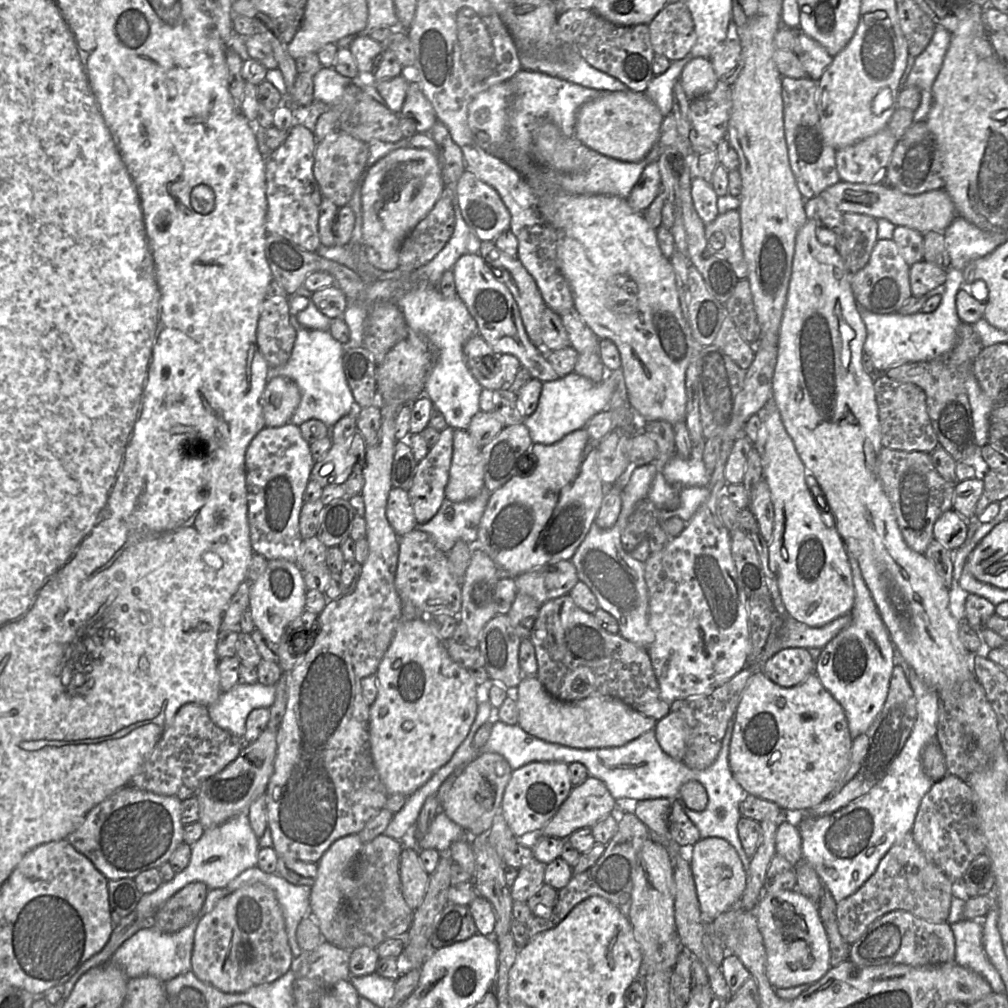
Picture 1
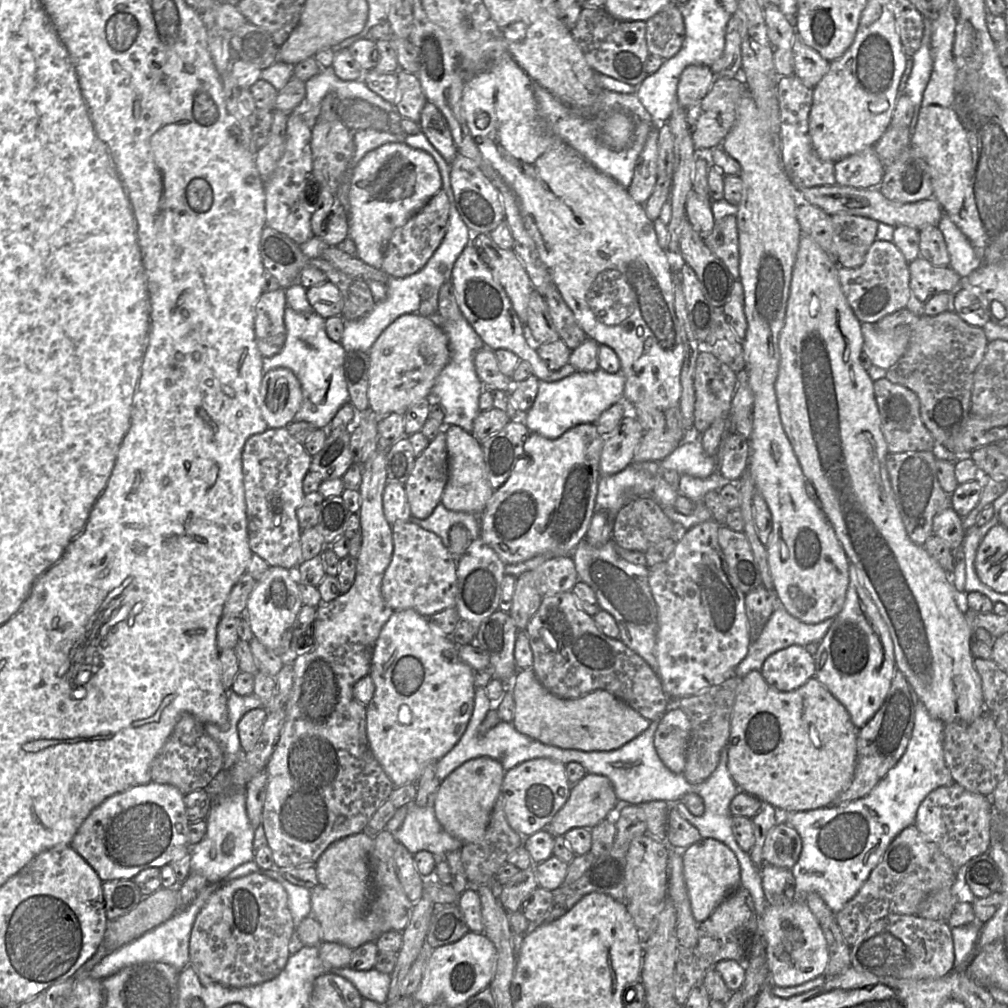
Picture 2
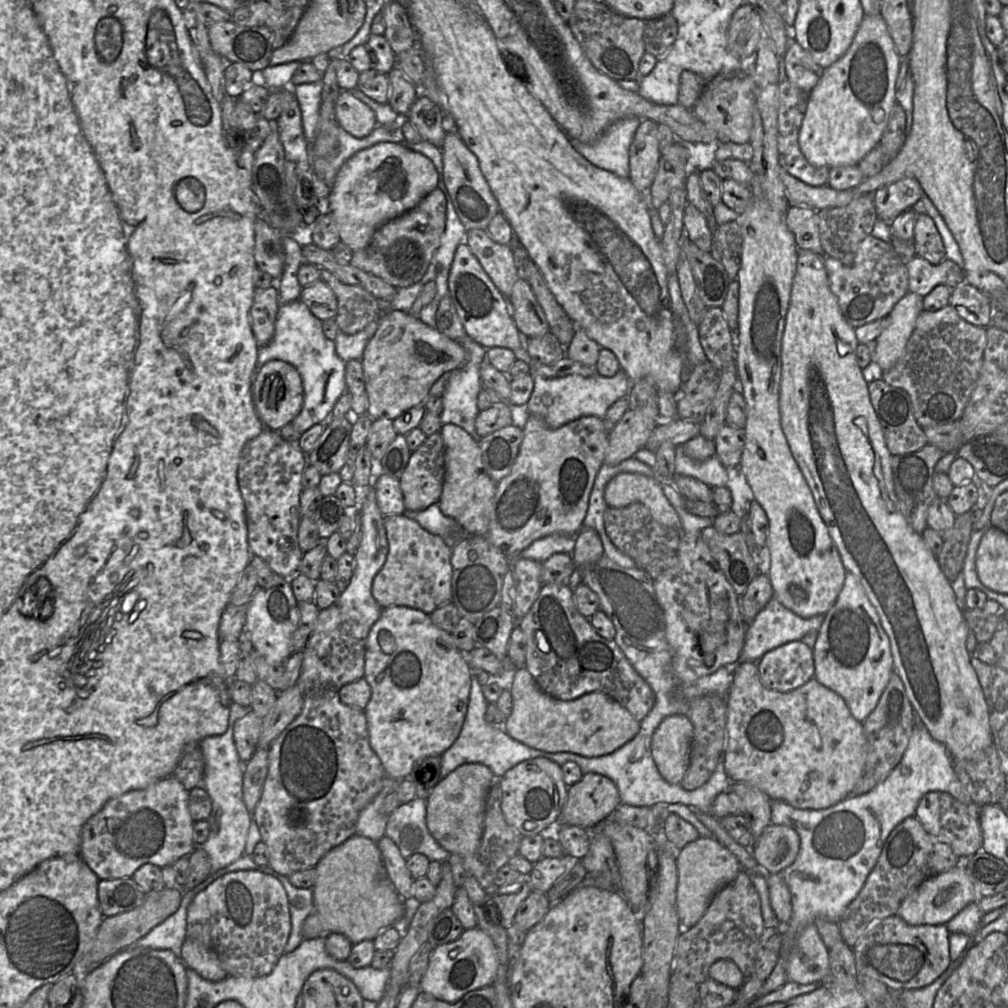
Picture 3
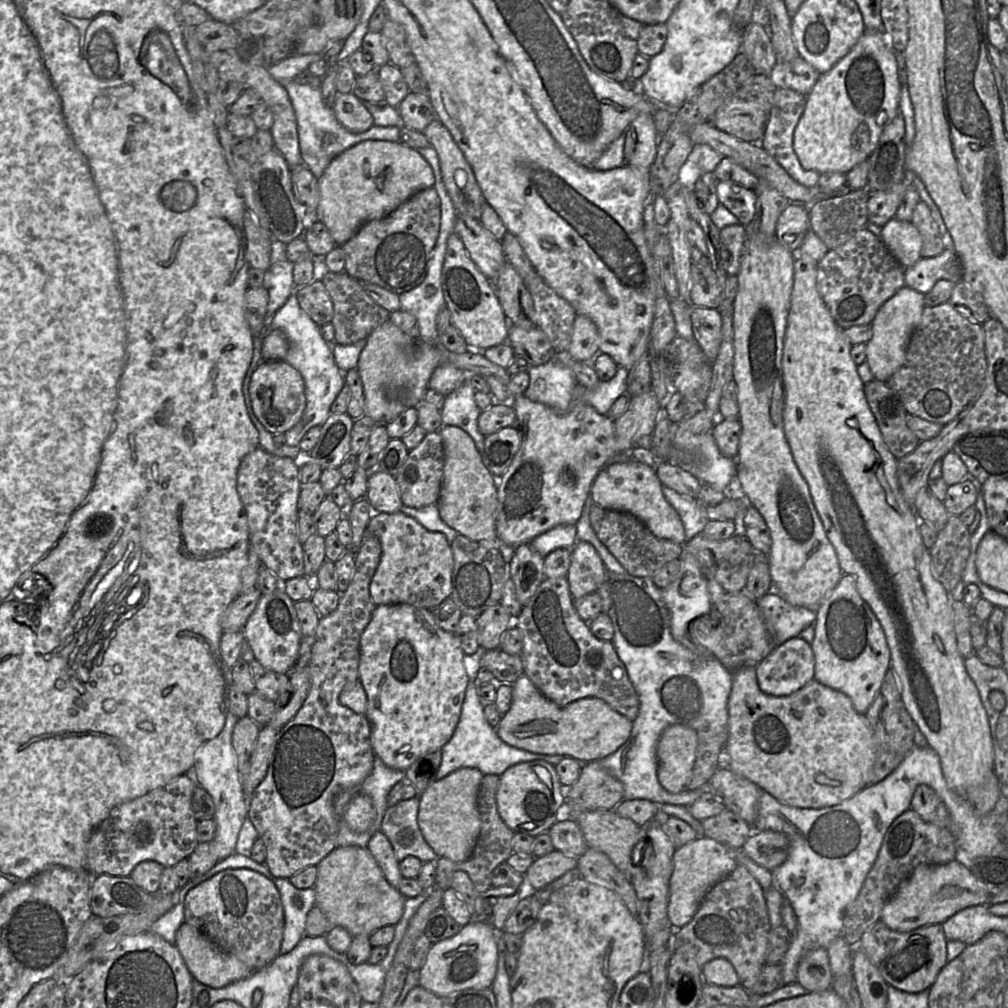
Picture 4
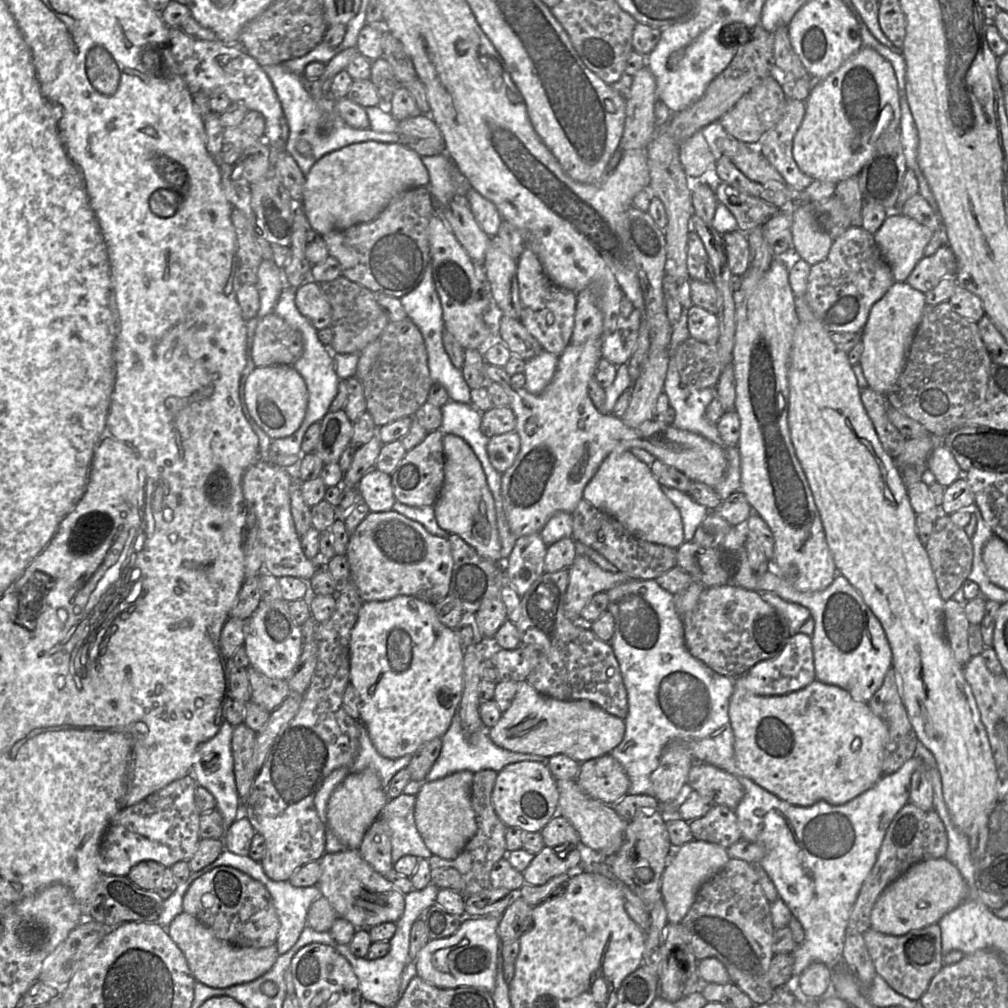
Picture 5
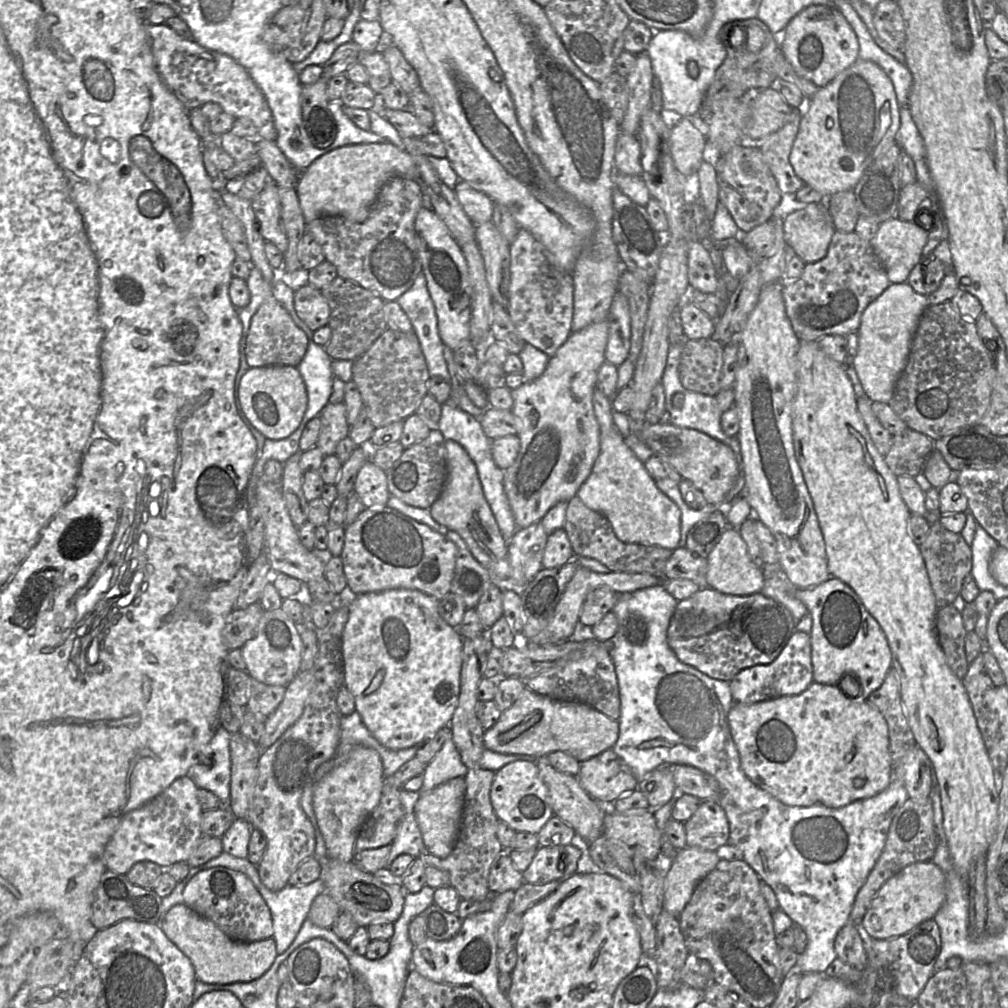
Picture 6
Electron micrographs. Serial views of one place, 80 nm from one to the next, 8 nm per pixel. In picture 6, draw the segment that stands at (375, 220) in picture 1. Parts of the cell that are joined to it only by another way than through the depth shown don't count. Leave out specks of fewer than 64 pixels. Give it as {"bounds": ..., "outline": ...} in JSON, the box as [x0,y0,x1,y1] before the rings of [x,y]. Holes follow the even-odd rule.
{"bounds":[296,143,418,223],"outline":[[[391,143],[347,145],[320,156],[301,172],[296,185],[296,193],[305,222],[310,223],[322,216],[340,216],[352,222],[364,222],[369,217],[382,186],[396,176],[418,180],[418,170],[413,157],[404,149]]]}

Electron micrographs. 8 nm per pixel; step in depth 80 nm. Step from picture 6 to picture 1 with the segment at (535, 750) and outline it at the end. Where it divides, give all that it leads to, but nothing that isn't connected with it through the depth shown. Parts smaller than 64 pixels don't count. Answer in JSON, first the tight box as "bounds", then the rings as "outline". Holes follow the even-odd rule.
{"bounds":[514,675,657,749],"outline":[[[523,675],[514,690],[518,708],[517,724],[528,734],[546,742],[577,749],[620,747],[655,729],[657,721],[623,701],[604,695],[565,702],[551,696],[537,676]]]}

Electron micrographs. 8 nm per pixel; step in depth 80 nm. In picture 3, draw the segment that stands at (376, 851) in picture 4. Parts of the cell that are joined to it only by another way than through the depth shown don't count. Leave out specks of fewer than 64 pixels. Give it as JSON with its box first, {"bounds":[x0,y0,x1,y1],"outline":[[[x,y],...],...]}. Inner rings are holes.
{"bounds":[377,836,414,899],"outline":[[[383,836],[377,846],[381,852],[386,872],[392,881],[397,893],[402,899],[412,897],[412,883],[414,878],[406,866],[406,859],[392,839]]]}

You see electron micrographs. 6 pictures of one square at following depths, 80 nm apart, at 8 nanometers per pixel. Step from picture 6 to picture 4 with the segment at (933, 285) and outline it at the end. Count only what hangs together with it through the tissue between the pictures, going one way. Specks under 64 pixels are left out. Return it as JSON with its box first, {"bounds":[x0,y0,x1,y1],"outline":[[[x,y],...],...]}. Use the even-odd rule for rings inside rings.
{"bounds":[905,250,963,294],"outline":[[[944,250],[932,258],[920,258],[913,266],[905,269],[905,286],[922,294],[931,291],[939,280],[954,284],[962,281],[963,269],[955,252]]]}

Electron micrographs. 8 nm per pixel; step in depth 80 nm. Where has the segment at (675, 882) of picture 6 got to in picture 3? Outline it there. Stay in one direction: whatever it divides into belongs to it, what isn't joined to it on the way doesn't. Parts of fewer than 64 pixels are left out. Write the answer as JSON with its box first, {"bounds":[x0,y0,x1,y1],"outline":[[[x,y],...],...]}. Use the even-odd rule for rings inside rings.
{"bounds":[676,837,742,928],"outline":[[[699,837],[676,852],[678,874],[676,907],[683,928],[694,926],[704,915],[713,896],[730,884],[742,869],[736,857],[715,837]]]}

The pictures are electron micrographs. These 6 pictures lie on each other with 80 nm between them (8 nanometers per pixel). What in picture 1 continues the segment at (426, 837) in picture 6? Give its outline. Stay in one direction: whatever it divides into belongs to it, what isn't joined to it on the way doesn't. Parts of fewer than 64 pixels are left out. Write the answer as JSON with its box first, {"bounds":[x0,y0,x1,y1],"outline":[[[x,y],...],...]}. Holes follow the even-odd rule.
{"bounds":[440,754,512,837],"outline":[[[479,754],[467,763],[456,777],[440,810],[471,837],[487,832],[493,823],[494,816],[501,811],[503,794],[512,772],[508,761],[502,755]]]}

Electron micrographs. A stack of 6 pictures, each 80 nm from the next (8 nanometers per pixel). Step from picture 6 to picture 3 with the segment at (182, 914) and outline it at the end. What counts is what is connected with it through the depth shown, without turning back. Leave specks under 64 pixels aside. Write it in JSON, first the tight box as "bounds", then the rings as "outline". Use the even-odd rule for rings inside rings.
{"bounds":[181,937,228,982],"outline":[[[186,937],[181,948],[181,960],[202,978],[218,982],[228,977],[218,957],[198,941]]]}

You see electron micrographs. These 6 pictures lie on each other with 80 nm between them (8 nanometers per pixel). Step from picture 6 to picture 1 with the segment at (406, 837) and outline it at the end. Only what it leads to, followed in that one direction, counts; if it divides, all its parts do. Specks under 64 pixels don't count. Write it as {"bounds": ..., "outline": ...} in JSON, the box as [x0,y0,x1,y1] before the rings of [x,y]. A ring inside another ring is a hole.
{"bounds":[417,812,471,852],"outline":[[[439,812],[426,835],[417,841],[417,849],[419,851],[435,849],[439,852],[447,852],[454,842],[464,838],[471,838],[471,836],[443,812]]]}

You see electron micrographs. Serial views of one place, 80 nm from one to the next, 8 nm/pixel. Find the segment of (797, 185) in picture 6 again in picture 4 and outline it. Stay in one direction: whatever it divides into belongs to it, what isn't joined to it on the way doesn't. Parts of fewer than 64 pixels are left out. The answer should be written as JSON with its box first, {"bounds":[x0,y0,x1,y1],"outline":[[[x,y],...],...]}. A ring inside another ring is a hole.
{"bounds":[760,87,820,188],"outline":[[[777,87],[760,146],[774,158],[791,178],[809,188],[817,186],[820,174],[813,170],[805,170],[793,149],[794,130],[804,112],[806,96],[786,87]]]}

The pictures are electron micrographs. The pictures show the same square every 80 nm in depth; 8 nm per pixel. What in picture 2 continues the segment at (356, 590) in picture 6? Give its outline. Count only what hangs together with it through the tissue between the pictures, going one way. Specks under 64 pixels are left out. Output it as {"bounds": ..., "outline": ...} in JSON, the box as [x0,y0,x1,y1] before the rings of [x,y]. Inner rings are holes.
{"bounds":[381,521,457,617],"outline":[[[412,521],[392,524],[393,554],[381,585],[382,596],[394,611],[413,609],[430,617],[448,608],[456,607],[457,561],[439,536]]]}

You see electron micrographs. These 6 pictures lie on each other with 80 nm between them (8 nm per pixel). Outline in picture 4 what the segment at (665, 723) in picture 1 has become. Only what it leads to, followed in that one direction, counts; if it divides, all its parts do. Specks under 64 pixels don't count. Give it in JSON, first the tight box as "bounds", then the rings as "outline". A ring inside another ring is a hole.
{"bounds":[657,726,697,794],"outline":[[[688,726],[667,727],[657,744],[657,777],[661,786],[672,794],[685,790],[696,760],[697,732]]]}

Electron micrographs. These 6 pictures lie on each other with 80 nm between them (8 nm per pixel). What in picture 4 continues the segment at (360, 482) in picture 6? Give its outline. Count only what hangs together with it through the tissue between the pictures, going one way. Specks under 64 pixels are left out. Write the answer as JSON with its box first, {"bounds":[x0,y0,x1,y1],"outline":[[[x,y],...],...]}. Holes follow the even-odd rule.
{"bounds":[365,471,403,513],"outline":[[[373,471],[369,475],[365,499],[370,502],[374,513],[397,513],[403,506],[395,477],[381,471]]]}

